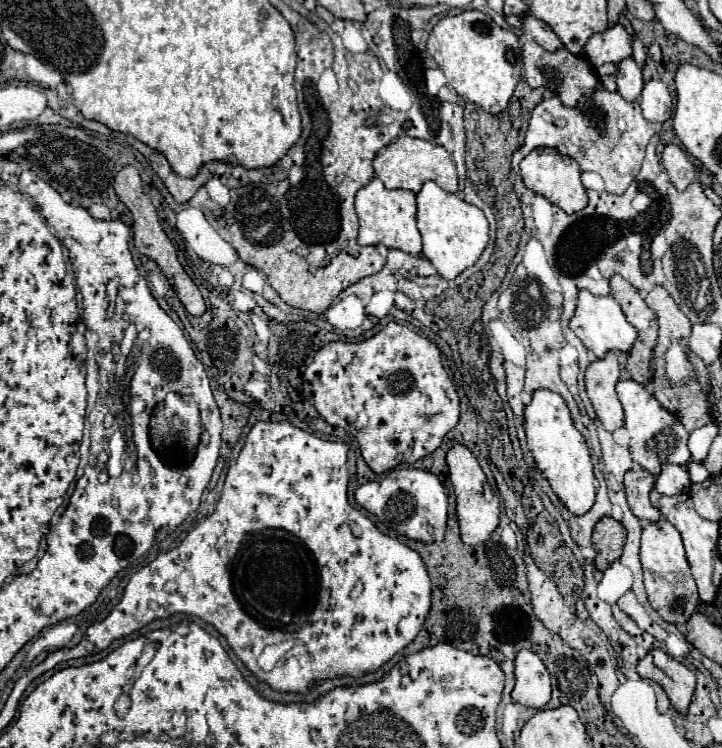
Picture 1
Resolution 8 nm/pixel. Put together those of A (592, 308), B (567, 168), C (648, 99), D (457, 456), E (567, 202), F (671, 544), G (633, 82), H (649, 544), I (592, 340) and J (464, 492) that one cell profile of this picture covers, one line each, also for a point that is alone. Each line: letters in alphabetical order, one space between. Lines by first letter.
A I
B E
C
D J
F H
G

